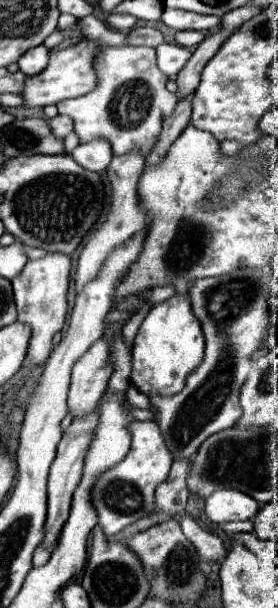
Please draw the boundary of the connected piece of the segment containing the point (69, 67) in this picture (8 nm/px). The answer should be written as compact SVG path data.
M82 40L80 44L66 48L66 50L50 50L50 62L46 66L46 70L42 70L36 76L28 76L24 80L24 88L20 92L24 106L26 108L34 108L34 106L48 106L48 104L58 104L60 100L66 98L76 98L76 96L84 96L90 90L94 90L96 86L96 74L92 70L92 56L96 54L96 50L100 48L100 42L94 40Z

